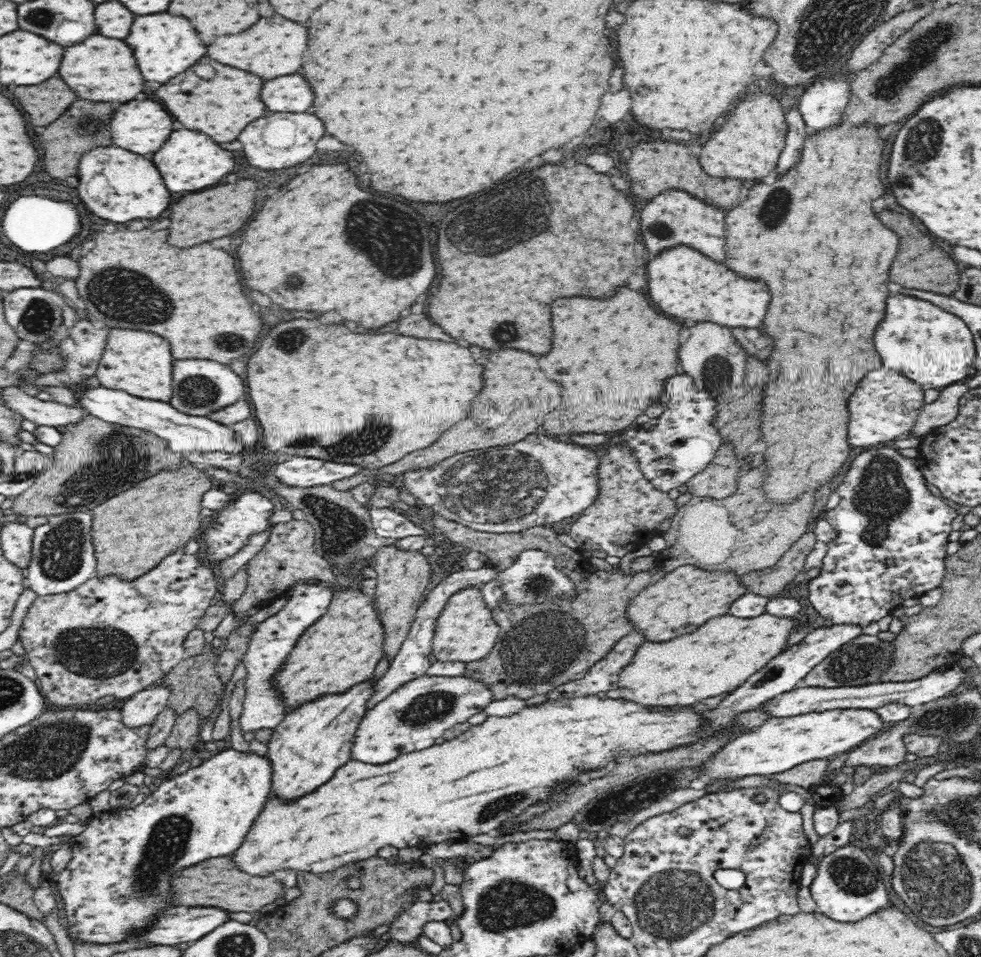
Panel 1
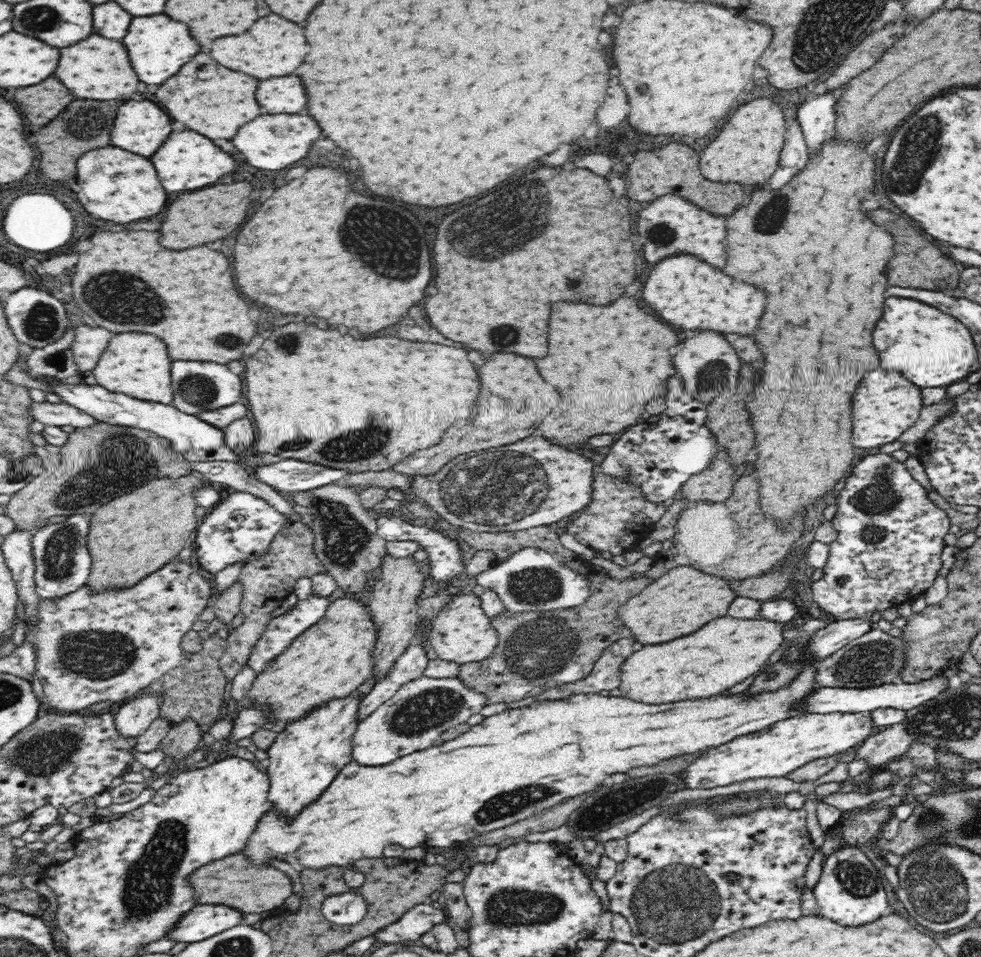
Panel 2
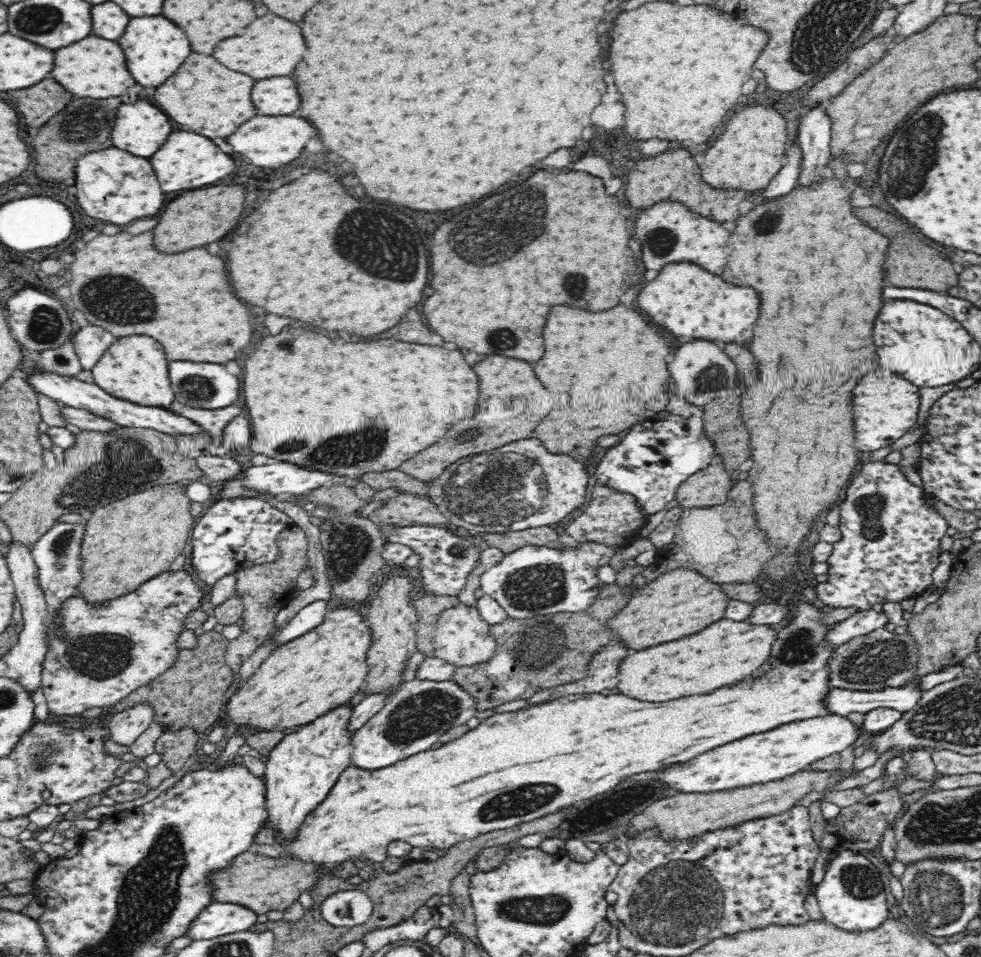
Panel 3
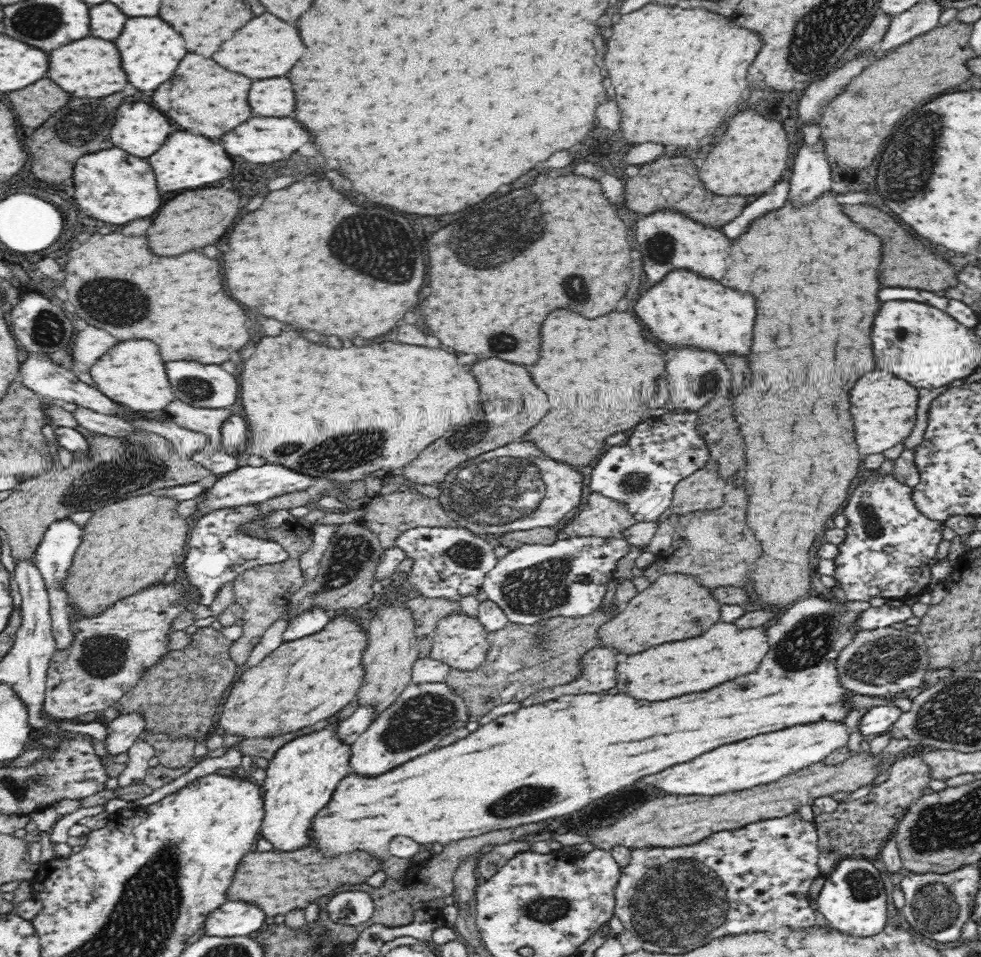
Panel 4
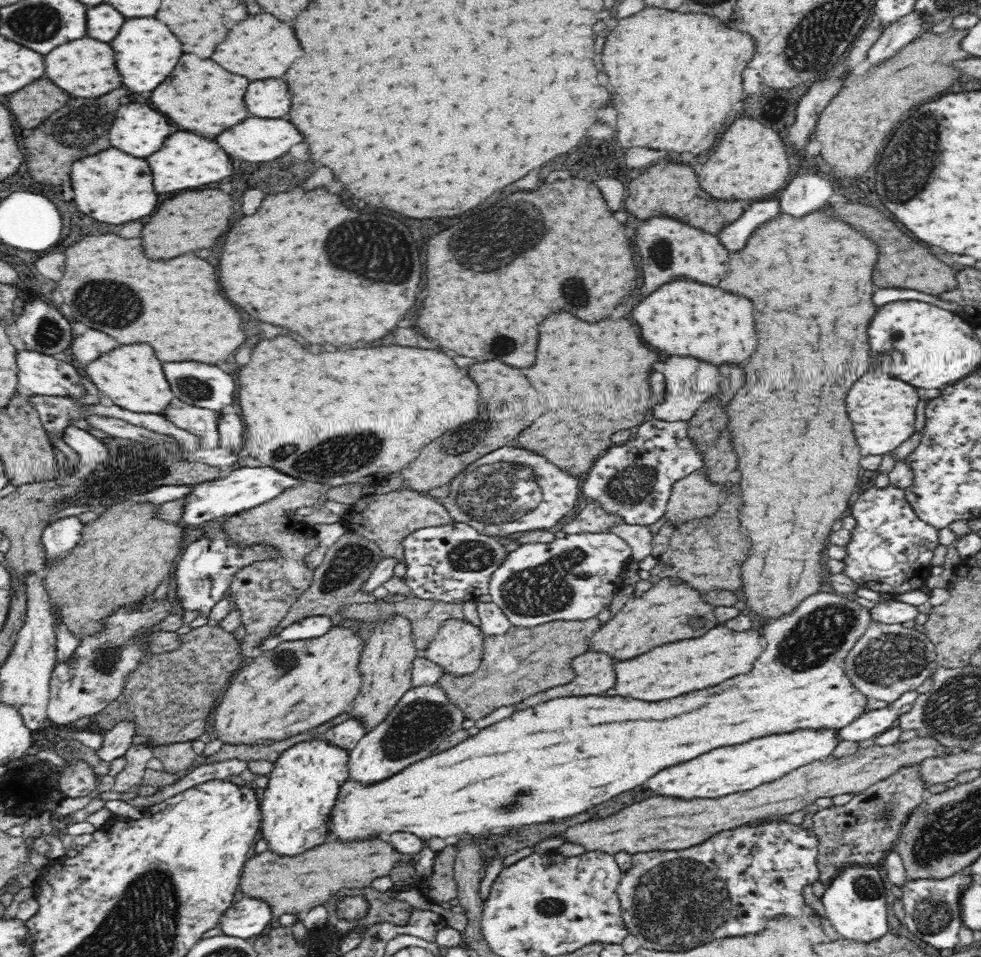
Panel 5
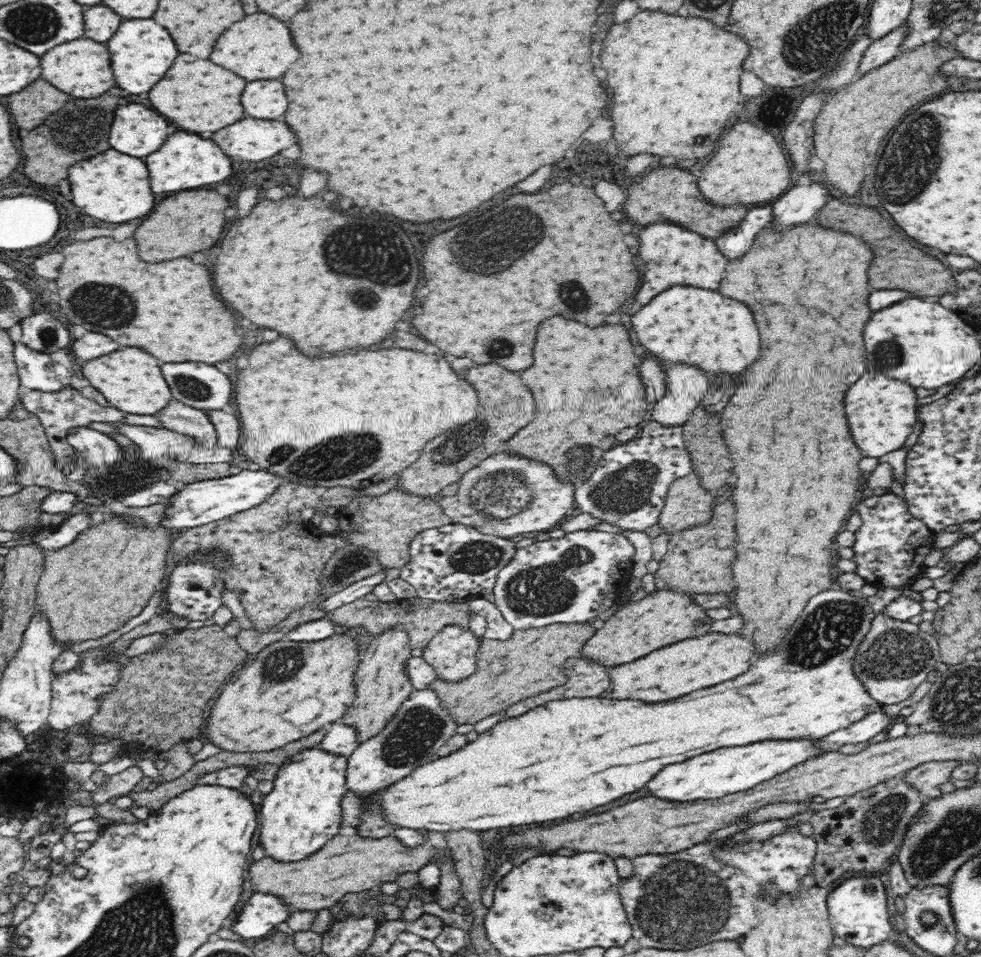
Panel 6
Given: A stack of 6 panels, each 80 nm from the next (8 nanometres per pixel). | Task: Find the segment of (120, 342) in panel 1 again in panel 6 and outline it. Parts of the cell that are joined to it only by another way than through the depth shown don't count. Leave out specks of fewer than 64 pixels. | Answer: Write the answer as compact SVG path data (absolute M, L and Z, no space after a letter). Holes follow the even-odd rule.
M124 348L108 356L90 359L81 362L82 374L96 390L102 393L109 405L119 411L140 416L152 416L168 406L172 400L172 394L168 390L168 384L164 382L160 374L160 366L156 360L138 350L138 348Z

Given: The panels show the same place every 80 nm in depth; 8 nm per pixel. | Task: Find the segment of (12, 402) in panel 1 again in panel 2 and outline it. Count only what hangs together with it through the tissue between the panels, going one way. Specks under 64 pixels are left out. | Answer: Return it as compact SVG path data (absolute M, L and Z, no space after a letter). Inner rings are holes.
M34 402L33 413L36 415L36 420L43 423L45 426L66 426L70 425L76 428L92 428L100 421L88 413L72 406L61 403L38 404Z

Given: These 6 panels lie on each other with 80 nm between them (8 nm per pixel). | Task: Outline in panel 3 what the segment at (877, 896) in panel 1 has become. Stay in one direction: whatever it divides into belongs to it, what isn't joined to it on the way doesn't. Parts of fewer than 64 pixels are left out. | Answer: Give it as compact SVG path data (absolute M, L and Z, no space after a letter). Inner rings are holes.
M844 851L832 858L826 867L824 880L814 892L818 900L823 920L848 932L866 932L880 928L889 918L886 893L881 884L881 876L876 866L864 855Z

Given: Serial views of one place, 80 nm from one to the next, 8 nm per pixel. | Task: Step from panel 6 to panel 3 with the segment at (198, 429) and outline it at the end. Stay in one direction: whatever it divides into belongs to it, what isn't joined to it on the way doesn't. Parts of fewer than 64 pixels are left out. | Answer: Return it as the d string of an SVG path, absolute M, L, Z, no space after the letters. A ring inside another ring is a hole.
M175 400L167 409L176 416L191 420L191 423L200 426L204 433L209 433L211 441L206 452L210 452L212 456L226 456L226 454L220 454L218 448L222 448L224 427L235 416L242 414L242 410L238 406L230 405L214 410L197 409Z

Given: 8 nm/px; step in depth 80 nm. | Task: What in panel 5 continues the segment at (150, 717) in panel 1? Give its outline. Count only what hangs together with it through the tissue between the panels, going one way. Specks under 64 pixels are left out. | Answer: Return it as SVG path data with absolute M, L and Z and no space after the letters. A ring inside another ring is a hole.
M118 722L112 730L104 732L102 747L95 751L95 755L104 762L110 762L122 757L131 747L135 728L131 722Z

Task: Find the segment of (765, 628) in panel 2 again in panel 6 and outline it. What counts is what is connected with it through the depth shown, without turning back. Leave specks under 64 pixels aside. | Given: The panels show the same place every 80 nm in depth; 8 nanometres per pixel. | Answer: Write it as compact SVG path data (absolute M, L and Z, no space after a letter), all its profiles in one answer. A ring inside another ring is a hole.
M706 634L706 636L694 638L694 640L682 640L678 644L670 644L666 648L660 648L658 652L650 652L649 655L643 656L642 659L635 662L622 664L608 670L608 676L612 682L610 684L612 694L608 694L608 698L614 698L614 700L642 700L642 702L668 702L668 700L686 696L694 690L708 688L708 686L714 686L714 684L720 684L720 682L726 682L726 680L734 680L736 676L746 672L748 666L750 666L748 650L754 650L752 642L742 640L736 634L732 634L732 636Z

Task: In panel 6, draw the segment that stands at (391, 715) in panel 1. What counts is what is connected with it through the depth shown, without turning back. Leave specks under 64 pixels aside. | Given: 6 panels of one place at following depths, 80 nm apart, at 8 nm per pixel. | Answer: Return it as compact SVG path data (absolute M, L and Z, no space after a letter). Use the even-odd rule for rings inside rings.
M414 689L388 726L378 736L357 746L347 759L346 784L362 804L360 824L356 824L360 838L378 840L398 830L396 824L388 822L388 816L382 810L378 798L380 792L394 787L396 782L404 780L420 766L436 760L438 750L456 734L456 728L454 719L441 707L438 697L431 690Z

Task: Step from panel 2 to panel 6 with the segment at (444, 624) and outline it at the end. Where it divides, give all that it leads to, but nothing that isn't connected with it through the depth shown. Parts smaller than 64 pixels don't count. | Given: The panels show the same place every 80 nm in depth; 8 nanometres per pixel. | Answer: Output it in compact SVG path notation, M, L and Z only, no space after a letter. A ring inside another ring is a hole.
M458 626L445 627L422 649L421 658L434 669L438 680L456 684L475 672L477 666L475 652L480 642L480 639L470 630Z

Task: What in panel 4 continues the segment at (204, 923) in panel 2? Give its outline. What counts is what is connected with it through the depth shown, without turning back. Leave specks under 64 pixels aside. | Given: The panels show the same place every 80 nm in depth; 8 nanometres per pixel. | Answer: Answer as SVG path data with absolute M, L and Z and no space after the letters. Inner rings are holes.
M229 900L206 920L202 934L221 937L250 936L264 926L266 915L258 904Z

